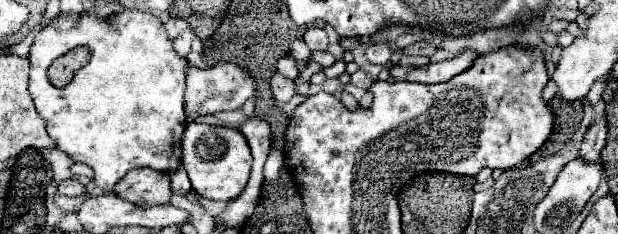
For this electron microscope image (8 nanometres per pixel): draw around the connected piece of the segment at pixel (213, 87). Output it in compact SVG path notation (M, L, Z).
M218 63L208 69L198 69L194 65L188 67L188 81L186 81L186 95L184 95L184 109L186 109L188 123L202 115L240 109L244 101L248 101L250 97L254 97L254 81L248 73L244 73L234 63Z

